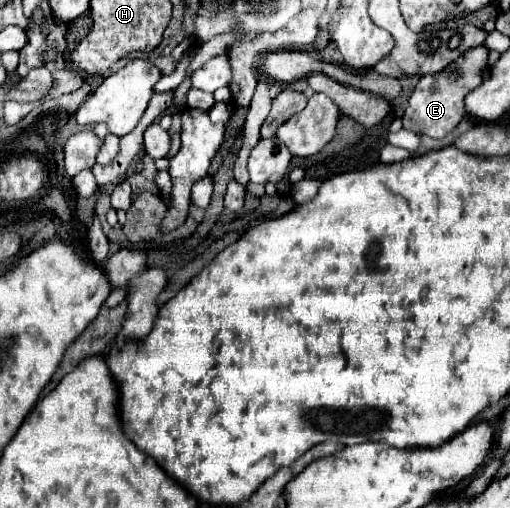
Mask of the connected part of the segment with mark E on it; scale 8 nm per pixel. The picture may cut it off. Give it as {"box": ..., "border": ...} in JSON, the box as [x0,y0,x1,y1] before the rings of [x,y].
{"box":[403,47,487,139],"border":[[[475,47],[469,49],[467,53],[463,53],[455,65],[449,65],[447,69],[443,69],[443,73],[435,73],[431,77],[421,77],[411,99],[409,105],[405,109],[403,115],[403,127],[415,131],[417,135],[429,135],[435,139],[445,137],[447,133],[451,133],[459,121],[465,117],[465,97],[469,91],[473,91],[475,87],[481,85],[483,77],[481,77],[481,69],[487,65],[487,49],[485,47]]]}

